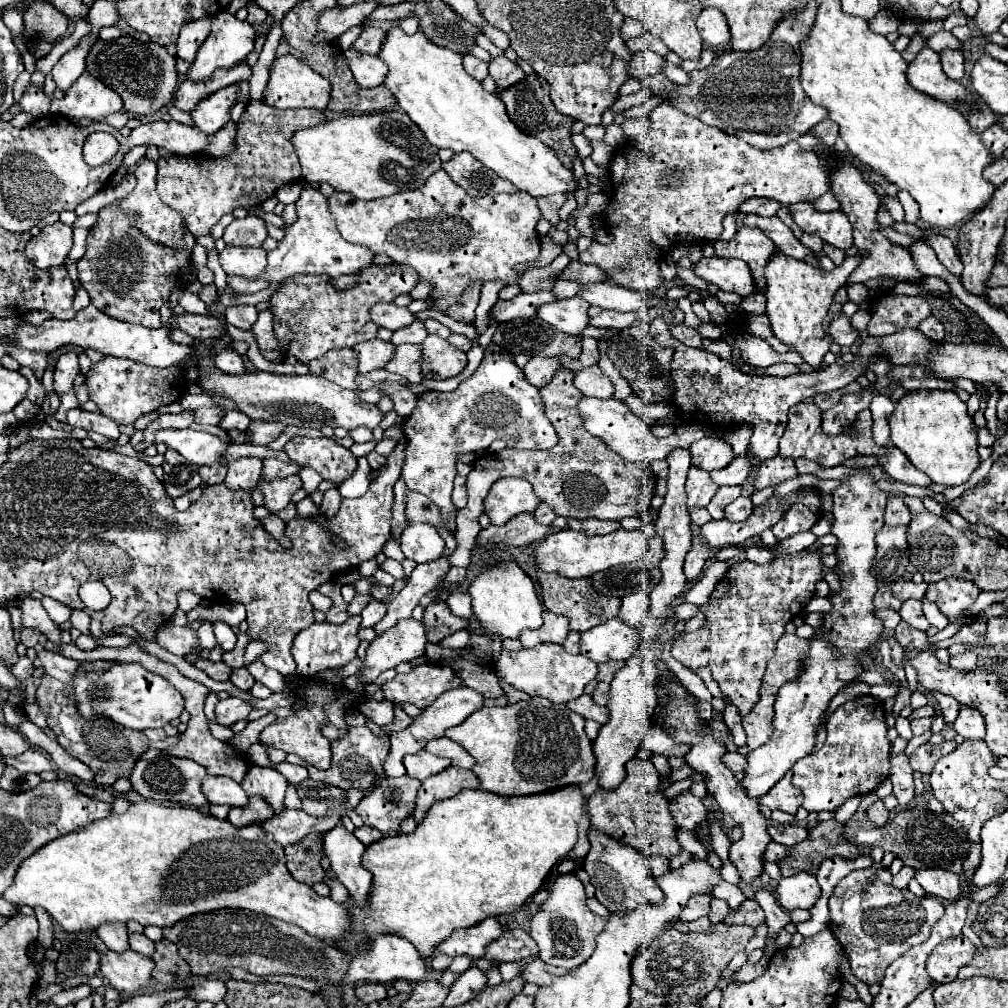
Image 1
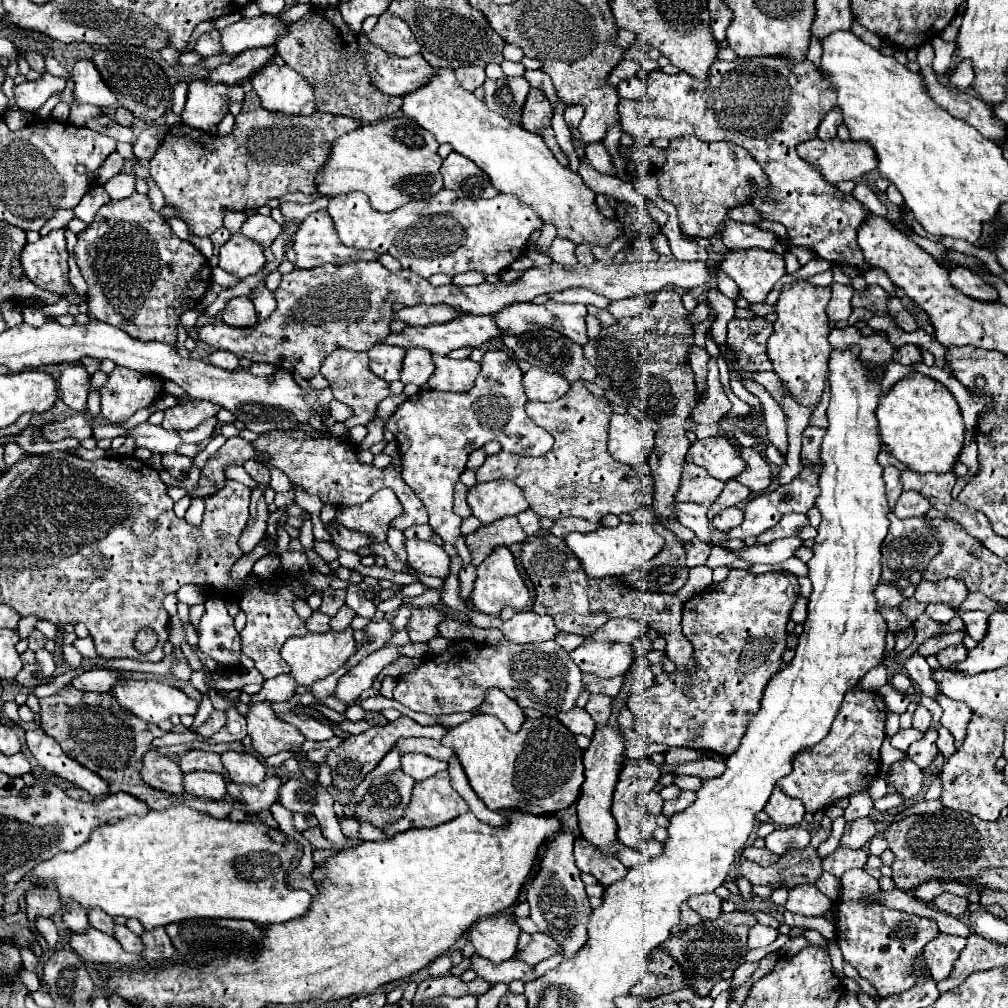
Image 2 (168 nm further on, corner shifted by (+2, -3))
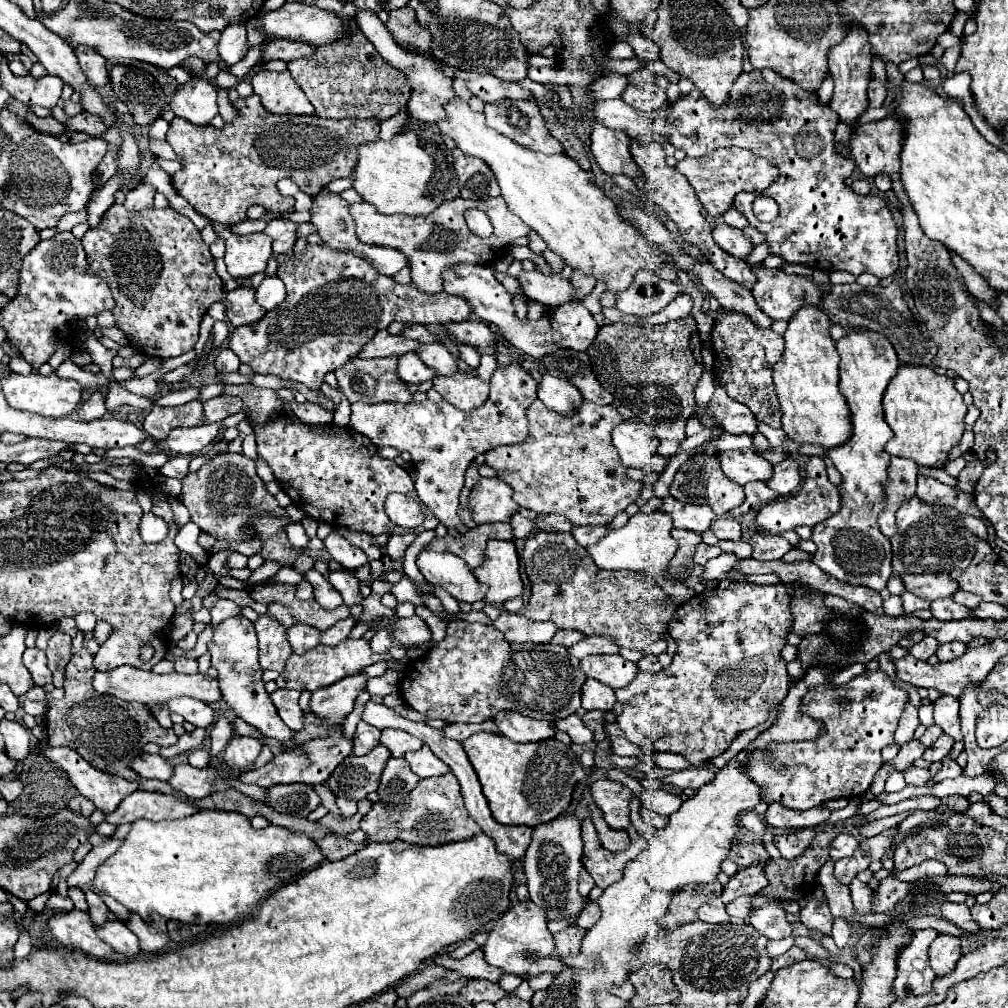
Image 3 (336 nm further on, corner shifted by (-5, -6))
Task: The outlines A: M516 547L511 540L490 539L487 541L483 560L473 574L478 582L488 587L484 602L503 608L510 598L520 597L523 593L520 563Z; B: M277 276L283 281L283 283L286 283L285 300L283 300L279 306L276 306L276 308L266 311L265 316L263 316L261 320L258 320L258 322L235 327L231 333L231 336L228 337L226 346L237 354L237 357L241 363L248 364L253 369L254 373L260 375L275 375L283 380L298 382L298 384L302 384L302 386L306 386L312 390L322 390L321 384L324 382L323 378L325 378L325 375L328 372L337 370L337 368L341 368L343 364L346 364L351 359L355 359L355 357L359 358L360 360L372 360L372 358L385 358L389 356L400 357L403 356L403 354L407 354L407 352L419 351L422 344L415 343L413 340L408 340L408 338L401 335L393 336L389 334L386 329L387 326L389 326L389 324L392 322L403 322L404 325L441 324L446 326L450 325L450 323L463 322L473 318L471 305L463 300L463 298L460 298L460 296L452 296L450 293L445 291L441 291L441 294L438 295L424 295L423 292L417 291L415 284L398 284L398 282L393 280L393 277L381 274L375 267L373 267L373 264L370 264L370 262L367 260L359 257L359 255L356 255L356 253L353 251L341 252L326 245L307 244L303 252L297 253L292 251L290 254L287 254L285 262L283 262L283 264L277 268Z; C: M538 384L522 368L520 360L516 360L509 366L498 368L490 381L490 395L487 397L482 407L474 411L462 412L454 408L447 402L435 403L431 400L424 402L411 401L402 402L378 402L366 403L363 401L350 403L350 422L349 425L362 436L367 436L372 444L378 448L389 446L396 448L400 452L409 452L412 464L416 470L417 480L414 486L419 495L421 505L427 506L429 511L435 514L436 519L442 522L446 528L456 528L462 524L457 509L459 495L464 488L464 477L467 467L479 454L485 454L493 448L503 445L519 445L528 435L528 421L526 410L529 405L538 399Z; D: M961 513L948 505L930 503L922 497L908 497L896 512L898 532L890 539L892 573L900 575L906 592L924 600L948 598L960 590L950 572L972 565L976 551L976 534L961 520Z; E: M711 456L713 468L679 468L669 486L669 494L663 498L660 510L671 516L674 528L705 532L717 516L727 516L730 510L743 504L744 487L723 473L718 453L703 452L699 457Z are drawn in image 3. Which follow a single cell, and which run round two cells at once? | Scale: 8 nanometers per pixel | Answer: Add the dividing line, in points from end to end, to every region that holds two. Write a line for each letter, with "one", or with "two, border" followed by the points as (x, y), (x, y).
A: one
B: two, border (385, 329), (377, 331), (359, 349), (357, 356)
C: one
D: two, border (949, 573), (944, 571), (925, 573), (903, 572), (900, 575)
E: two, border (670, 495), (681, 501), (706, 504), (716, 516)

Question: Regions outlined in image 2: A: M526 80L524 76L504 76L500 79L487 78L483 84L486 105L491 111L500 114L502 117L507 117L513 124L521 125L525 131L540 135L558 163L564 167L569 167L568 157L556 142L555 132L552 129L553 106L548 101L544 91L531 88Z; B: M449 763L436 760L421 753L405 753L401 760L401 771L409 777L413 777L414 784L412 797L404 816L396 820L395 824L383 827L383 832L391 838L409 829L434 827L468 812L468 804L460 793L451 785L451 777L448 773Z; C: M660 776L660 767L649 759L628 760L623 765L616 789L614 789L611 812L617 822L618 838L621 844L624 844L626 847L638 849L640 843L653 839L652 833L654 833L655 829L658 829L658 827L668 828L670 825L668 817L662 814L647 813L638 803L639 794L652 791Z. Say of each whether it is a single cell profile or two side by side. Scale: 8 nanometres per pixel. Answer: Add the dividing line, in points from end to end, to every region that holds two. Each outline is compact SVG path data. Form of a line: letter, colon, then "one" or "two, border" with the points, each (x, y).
A: two, border (530, 87), (520, 109), (519, 123)
B: two, border (447, 770), (439, 770), (428, 778), (416, 782)
C: one

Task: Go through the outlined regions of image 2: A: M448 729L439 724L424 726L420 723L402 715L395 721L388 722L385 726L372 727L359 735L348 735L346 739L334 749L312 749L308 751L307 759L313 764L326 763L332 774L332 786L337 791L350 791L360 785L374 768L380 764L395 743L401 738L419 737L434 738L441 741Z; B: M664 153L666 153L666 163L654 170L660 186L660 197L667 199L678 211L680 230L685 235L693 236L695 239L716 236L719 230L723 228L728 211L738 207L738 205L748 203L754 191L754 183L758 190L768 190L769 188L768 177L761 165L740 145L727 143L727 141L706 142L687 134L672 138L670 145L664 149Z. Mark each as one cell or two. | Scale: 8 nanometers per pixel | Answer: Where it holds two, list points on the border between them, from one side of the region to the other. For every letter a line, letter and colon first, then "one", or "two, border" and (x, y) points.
A: one
B: one

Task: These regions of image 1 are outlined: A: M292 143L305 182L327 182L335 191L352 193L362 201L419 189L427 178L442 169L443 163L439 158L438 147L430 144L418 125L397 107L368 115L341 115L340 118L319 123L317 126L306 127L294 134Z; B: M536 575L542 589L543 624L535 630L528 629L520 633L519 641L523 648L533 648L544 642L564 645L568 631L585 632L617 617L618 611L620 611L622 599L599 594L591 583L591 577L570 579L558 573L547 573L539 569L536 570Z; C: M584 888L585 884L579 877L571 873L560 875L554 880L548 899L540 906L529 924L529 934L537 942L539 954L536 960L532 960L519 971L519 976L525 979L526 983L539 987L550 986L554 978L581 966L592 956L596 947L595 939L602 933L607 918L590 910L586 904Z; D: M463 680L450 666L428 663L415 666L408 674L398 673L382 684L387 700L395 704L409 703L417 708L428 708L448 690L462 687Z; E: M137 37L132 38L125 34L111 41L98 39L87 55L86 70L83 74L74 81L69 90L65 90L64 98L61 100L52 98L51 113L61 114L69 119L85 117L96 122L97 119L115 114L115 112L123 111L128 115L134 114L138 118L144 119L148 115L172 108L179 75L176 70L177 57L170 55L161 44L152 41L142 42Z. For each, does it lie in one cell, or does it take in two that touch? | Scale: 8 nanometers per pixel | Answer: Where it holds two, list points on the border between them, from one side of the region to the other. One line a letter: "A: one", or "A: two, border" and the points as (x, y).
A: one
B: two, border (544, 608), (553, 613), (563, 615), (568, 621), (569, 630)
C: two, border (538, 959), (550, 965), (562, 967), (566, 971)
D: one
E: two, border (85, 72), (90, 73), (113, 89), (121, 98), (123, 110)

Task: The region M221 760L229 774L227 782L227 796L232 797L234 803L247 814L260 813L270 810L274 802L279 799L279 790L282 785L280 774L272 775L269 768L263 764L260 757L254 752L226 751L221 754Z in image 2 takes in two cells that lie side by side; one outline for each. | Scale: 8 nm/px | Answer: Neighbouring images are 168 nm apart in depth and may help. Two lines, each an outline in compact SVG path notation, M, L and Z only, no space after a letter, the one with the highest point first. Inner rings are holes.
M226 751L221 754L221 760L229 774L229 782L238 785L257 786L263 784L269 773L269 768L263 764L254 752Z
M269 772L263 784L257 786L227 782L227 796L232 797L233 802L247 814L265 812L279 799L282 785L280 777L278 773L272 775L272 772Z

